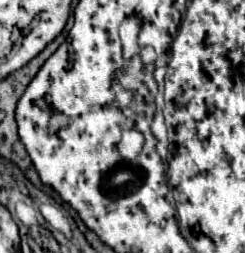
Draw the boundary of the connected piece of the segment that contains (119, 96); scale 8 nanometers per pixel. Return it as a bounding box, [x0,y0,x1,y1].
[112,80,133,108]

